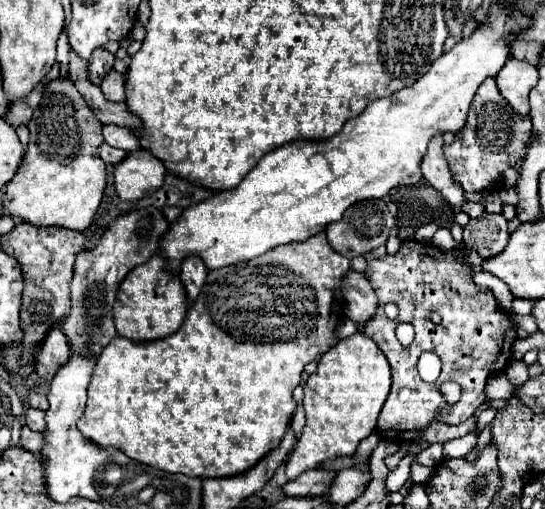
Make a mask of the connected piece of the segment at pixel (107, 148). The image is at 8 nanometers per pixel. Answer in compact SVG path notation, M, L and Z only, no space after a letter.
M102 144L100 146L100 150L98 150L98 156L106 162L106 164L112 164L112 166L116 166L116 164L120 164L124 158L126 158L126 152L124 150L118 150L118 148L112 148L110 144Z

